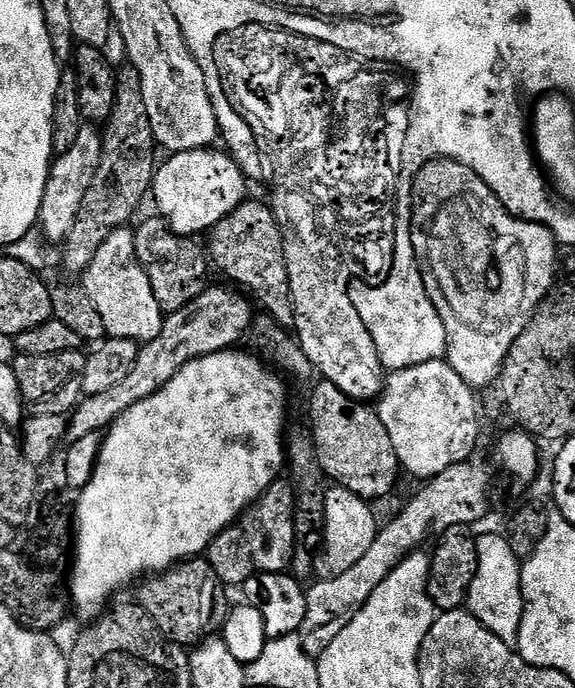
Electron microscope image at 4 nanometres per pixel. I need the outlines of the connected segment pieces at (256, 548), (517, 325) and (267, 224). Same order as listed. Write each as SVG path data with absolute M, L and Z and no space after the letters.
M273 479L267 492L251 506L244 509L224 531L212 541L206 552L209 567L217 581L224 584L240 584L243 580L259 577L263 573L283 573L288 559L292 556L292 547L296 544L296 524L292 521L292 510L297 507L294 488L287 479Z
M529 278L524 284L524 289L521 289L521 298L516 314L502 328L497 327L494 333L483 335L480 331L473 331L464 325L457 325L454 335L449 337L446 361L469 386L476 390L485 389L498 377L504 365L504 359L512 348L512 342L521 337L522 330L525 329L539 304L544 303L547 299L548 293L542 292L542 289Z
M249 201L248 204L241 203L236 209L209 233L210 254L215 264L236 283L246 286L254 292L262 291L266 286L266 280L254 268L266 266L270 257L283 255L282 242L276 228L276 222L268 204L263 201Z

